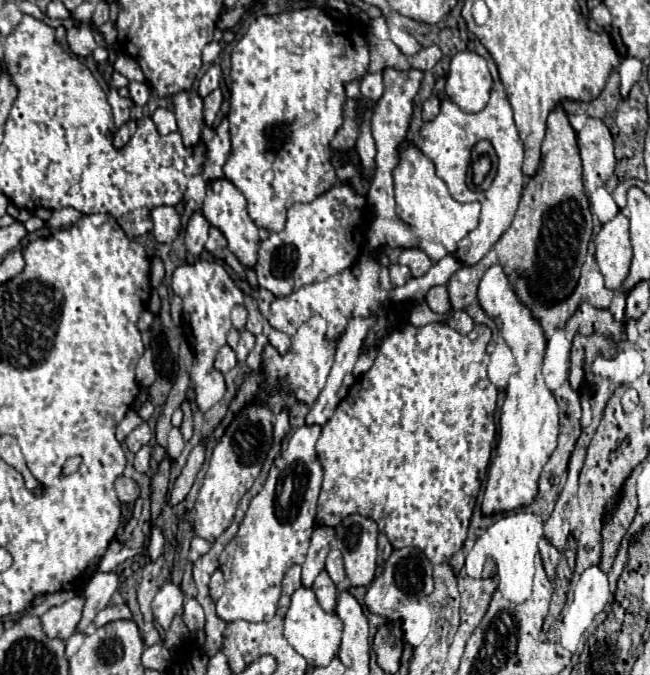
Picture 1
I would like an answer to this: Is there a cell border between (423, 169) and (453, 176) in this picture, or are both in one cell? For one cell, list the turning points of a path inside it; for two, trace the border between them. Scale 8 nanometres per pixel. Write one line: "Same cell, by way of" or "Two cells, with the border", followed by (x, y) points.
Two cells, with the border (415, 144), (432, 160), (436, 174), (446, 183), (454, 200), (463, 203), (476, 201), (481, 204), (478, 225)

